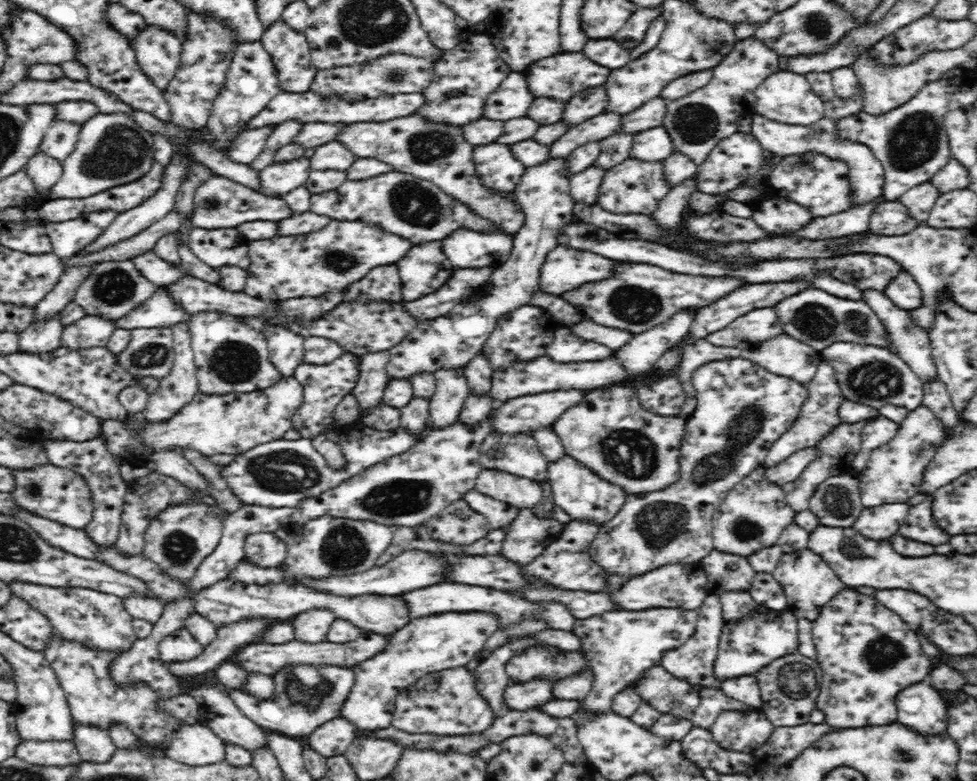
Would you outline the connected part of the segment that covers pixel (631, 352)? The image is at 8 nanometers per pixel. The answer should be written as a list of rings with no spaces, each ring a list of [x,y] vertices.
[[[696,309],[678,311],[666,322],[633,335],[632,340],[616,352],[616,356],[632,376],[646,373],[662,354],[687,336],[695,314]]]

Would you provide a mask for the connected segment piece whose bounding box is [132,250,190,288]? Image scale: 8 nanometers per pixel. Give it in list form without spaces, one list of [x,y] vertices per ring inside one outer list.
[[[152,250],[136,256],[132,261],[142,276],[155,284],[156,288],[165,287],[180,277],[190,275],[183,266],[172,266],[172,263],[160,259]]]

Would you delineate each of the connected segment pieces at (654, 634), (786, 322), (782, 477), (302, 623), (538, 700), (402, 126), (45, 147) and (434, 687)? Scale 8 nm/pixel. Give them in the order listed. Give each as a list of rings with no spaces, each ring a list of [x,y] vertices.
[[[650,608],[649,610],[604,612],[585,620],[577,619],[573,634],[580,637],[581,653],[593,672],[593,685],[581,700],[583,710],[591,714],[606,714],[611,701],[621,690],[636,682],[645,670],[661,664],[664,654],[680,648],[696,632],[698,612],[680,608]]]
[[[810,285],[808,289],[775,304],[773,309],[779,321],[782,322],[783,332],[817,351],[821,351],[834,342],[856,342],[888,348],[891,339],[886,327],[879,316],[874,314],[870,305],[866,302],[836,298],[828,292],[826,292],[828,296],[824,298],[824,304],[820,304],[820,294],[824,294],[824,292],[824,290]]]
[[[816,447],[800,449],[798,452],[794,452],[792,456],[788,456],[780,464],[765,467],[766,480],[782,487],[788,482],[795,481],[814,458],[818,458],[818,449]]]
[[[313,609],[289,620],[294,627],[294,638],[300,642],[324,642],[336,619],[328,609]]]
[[[534,678],[526,684],[512,683],[504,689],[505,705],[512,710],[536,709],[552,700],[552,687],[556,680]]]
[[[412,114],[387,122],[356,122],[344,128],[336,141],[356,159],[374,158],[392,166],[394,171],[412,174],[432,182],[440,190],[468,205],[476,214],[490,220],[506,234],[516,234],[524,226],[525,214],[513,192],[486,188],[476,176],[474,148],[464,137],[464,126],[452,126],[426,121],[422,115]]]
[[[56,119],[50,125],[45,138],[42,138],[38,152],[44,153],[50,159],[63,161],[74,152],[76,142],[80,140],[80,130],[82,130],[82,125]]]
[[[466,667],[440,670],[426,675],[414,685],[407,686],[399,692],[395,700],[395,709],[391,726],[411,734],[436,734],[440,736],[472,735],[486,731],[494,723],[494,709],[475,689],[475,675]]]

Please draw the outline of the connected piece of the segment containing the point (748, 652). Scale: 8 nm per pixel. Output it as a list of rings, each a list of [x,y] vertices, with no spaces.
[[[759,609],[743,618],[726,621],[720,634],[720,650],[714,664],[714,674],[722,682],[726,678],[756,674],[768,663],[797,651],[797,617],[793,612]]]

